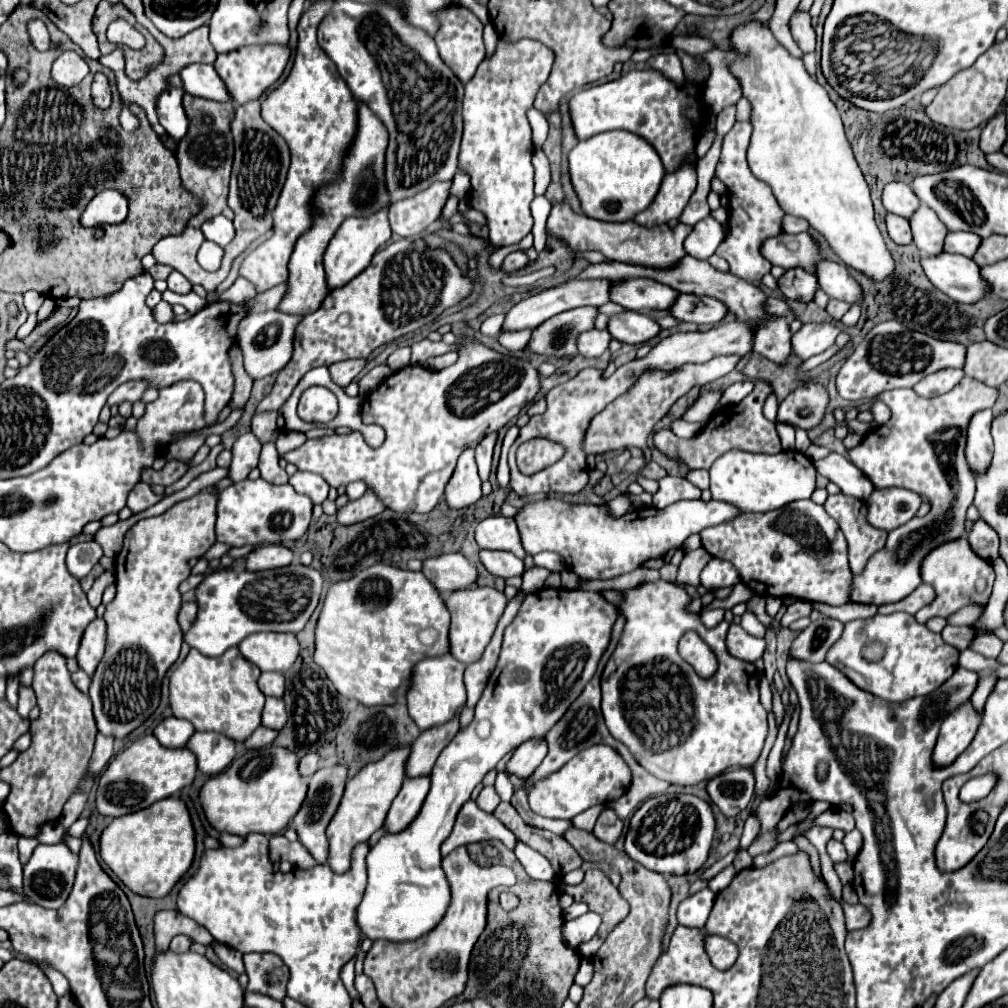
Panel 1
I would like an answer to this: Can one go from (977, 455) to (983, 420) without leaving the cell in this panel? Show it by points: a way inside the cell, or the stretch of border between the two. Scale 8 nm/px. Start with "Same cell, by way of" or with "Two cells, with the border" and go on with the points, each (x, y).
Same cell, by way of (976, 438)

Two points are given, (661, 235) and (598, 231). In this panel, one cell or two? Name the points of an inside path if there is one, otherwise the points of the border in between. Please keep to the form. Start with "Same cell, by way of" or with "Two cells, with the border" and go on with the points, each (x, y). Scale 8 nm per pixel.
Same cell, by way of (657, 234)

